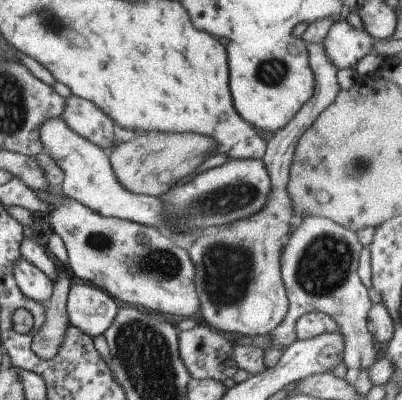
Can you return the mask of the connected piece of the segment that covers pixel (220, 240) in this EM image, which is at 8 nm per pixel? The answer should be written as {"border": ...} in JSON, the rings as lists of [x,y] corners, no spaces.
{"border":[[[304,42],[308,62],[314,75],[314,94],[281,129],[268,138],[261,161],[270,178],[270,194],[266,204],[252,216],[240,218],[226,228],[210,228],[200,233],[186,250],[194,266],[194,290],[198,296],[198,311],[206,326],[239,335],[264,336],[272,332],[287,313],[287,298],[280,276],[280,253],[288,238],[292,202],[286,190],[292,152],[304,130],[339,91],[336,68],[329,64],[320,42]]]}

